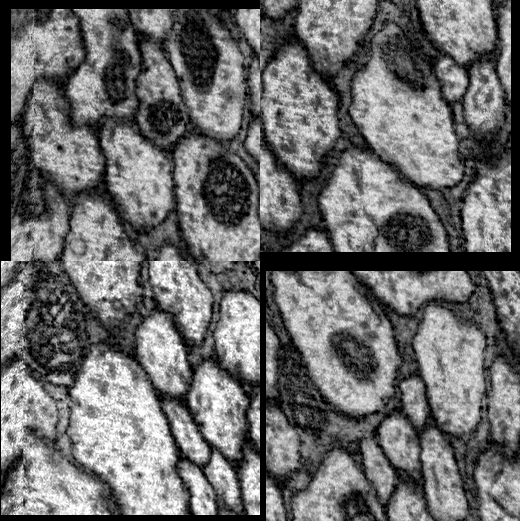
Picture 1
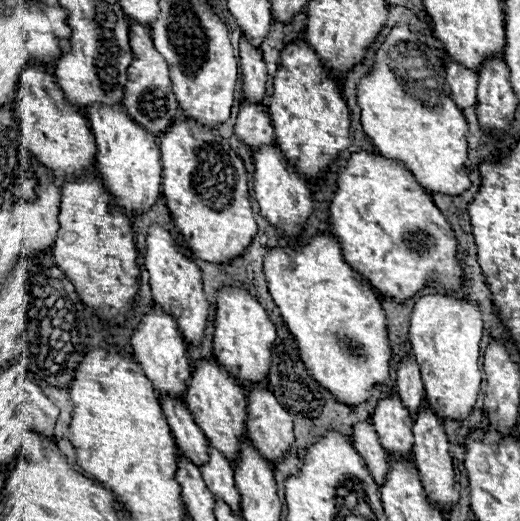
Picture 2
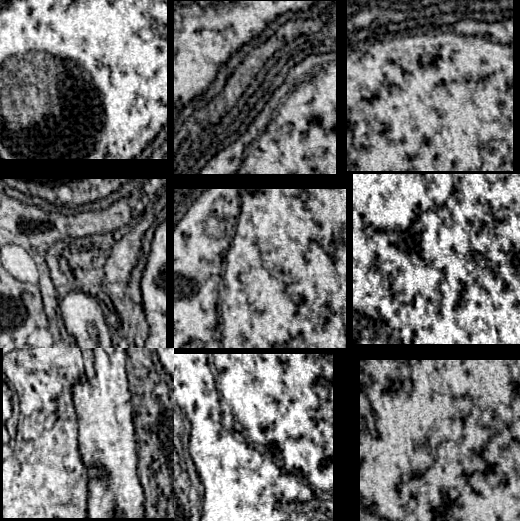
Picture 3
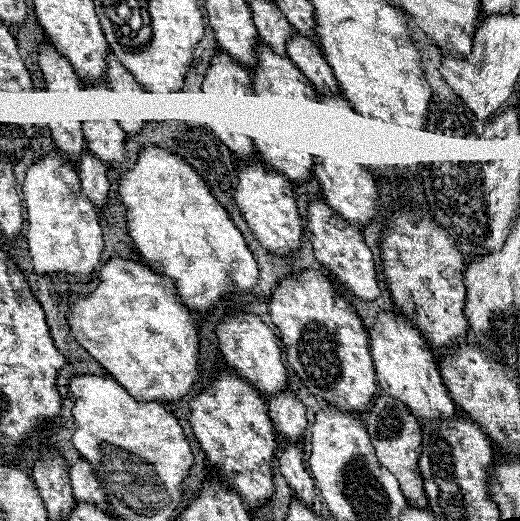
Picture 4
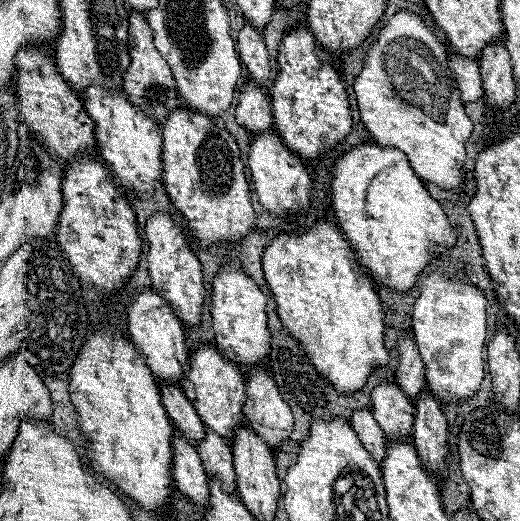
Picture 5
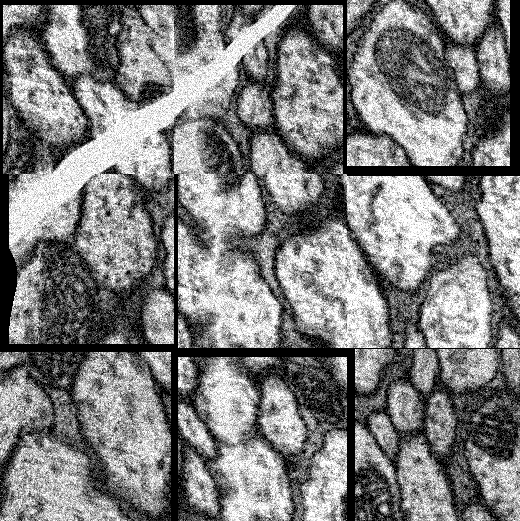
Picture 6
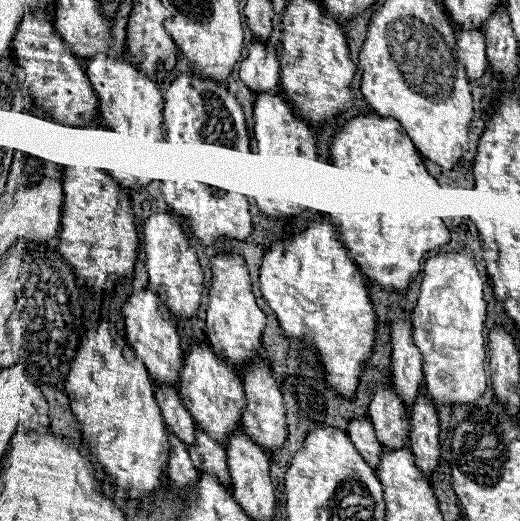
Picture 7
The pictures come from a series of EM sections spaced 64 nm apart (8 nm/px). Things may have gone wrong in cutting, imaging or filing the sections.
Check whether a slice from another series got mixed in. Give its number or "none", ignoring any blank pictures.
3

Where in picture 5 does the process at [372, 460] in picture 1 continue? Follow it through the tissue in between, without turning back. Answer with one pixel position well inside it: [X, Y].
[370, 433]

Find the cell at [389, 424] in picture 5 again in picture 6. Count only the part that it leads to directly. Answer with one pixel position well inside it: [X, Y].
[405, 406]

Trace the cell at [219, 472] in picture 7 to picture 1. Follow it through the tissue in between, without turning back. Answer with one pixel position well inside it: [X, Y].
[222, 474]

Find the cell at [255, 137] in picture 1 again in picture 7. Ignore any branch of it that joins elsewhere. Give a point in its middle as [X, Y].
[261, 70]

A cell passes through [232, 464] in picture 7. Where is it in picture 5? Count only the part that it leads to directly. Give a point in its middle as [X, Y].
[257, 484]

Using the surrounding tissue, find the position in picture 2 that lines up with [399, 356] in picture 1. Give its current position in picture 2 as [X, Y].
[393, 346]

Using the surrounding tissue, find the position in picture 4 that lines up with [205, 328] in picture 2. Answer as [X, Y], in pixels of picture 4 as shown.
[304, 204]

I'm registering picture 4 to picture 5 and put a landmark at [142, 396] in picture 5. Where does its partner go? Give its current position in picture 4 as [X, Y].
[357, 86]

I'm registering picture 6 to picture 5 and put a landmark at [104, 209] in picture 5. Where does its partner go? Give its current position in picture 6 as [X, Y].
[120, 219]

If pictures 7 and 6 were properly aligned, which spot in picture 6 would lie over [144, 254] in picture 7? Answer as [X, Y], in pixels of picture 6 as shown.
[161, 249]

